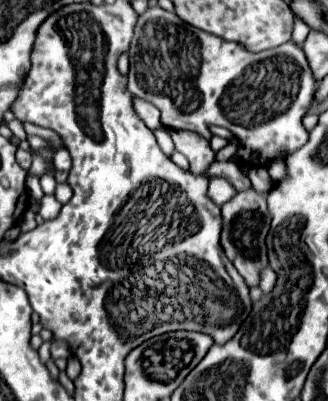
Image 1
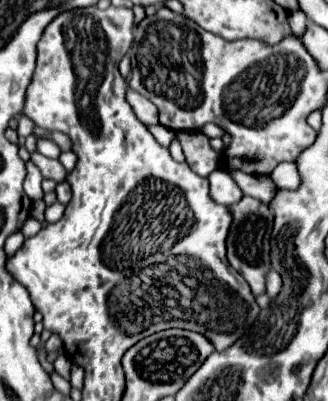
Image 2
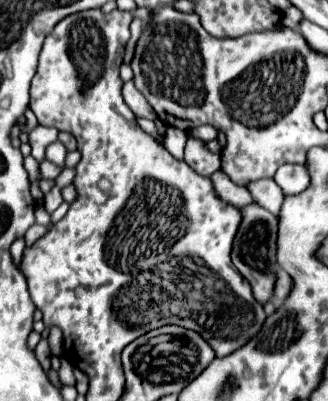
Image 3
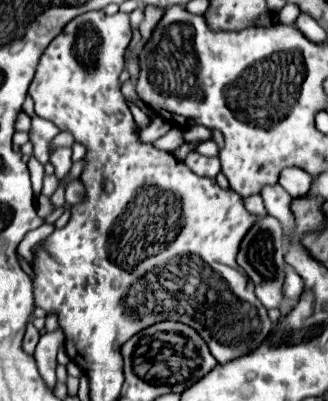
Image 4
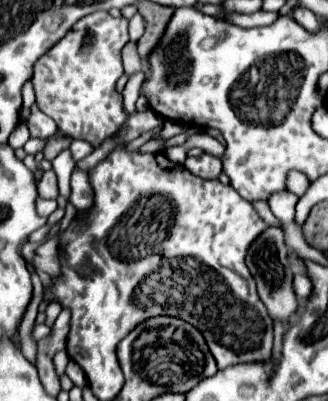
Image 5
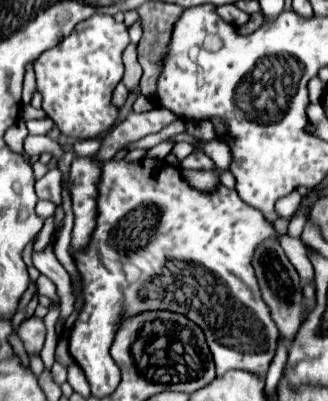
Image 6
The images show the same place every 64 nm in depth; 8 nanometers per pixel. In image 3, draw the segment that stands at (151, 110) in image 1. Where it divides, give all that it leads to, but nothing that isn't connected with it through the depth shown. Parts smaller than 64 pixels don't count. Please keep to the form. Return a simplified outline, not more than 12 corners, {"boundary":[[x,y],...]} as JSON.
{"boundary":[[132,82],[122,96],[136,116],[148,118],[148,102]]}

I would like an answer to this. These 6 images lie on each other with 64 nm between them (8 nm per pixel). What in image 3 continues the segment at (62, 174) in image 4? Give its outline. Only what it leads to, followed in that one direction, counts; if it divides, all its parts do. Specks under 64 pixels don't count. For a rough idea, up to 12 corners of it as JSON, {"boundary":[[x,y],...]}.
{"boundary":[[56,140],[46,150],[46,158],[60,168],[66,166],[64,144]]}

